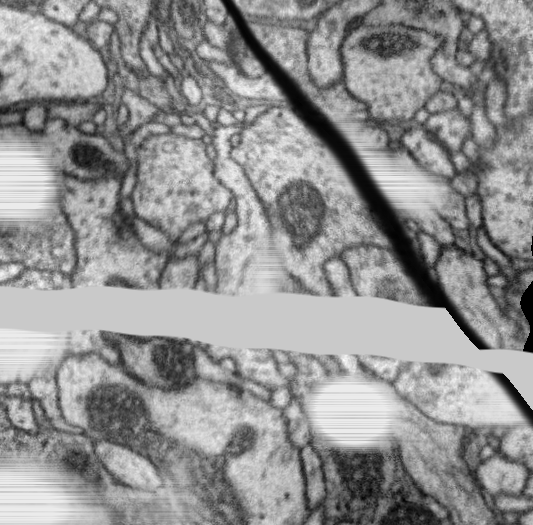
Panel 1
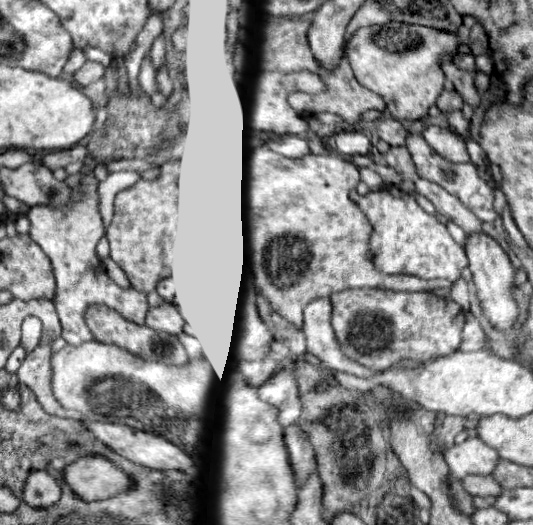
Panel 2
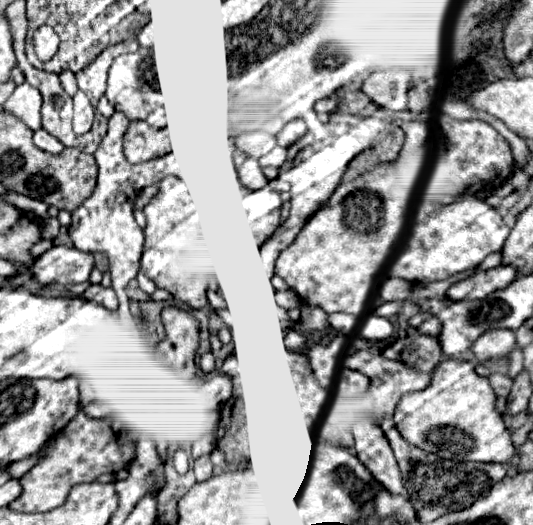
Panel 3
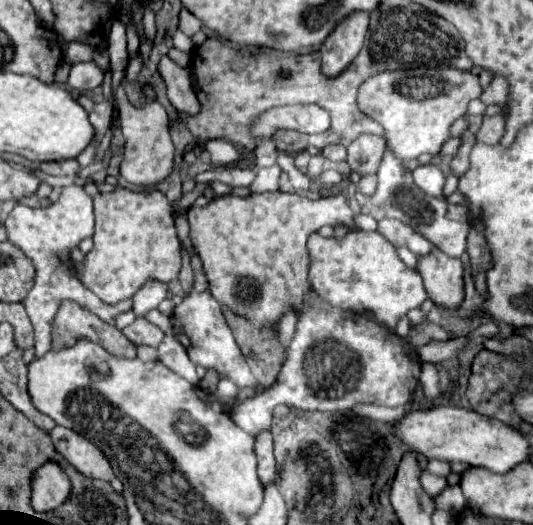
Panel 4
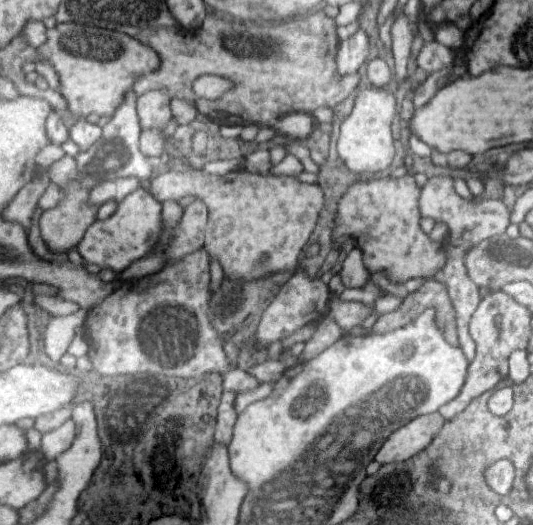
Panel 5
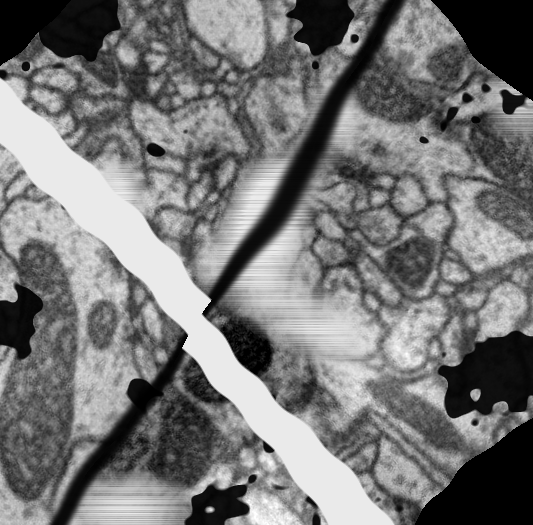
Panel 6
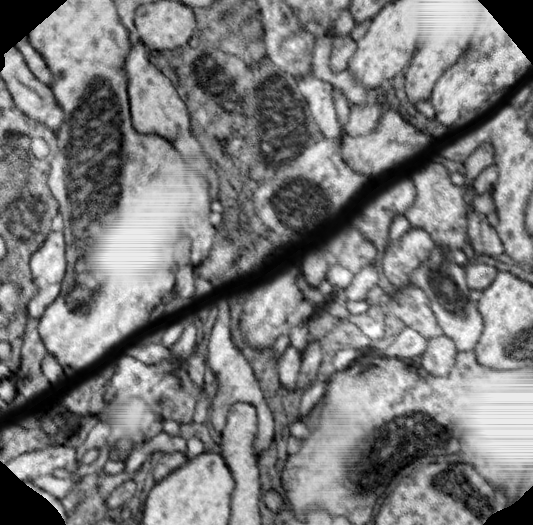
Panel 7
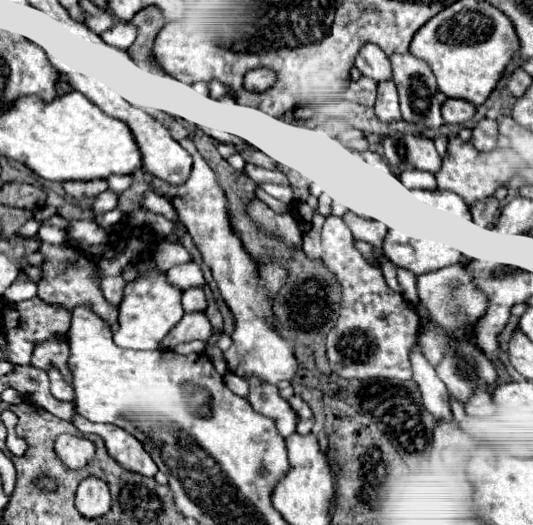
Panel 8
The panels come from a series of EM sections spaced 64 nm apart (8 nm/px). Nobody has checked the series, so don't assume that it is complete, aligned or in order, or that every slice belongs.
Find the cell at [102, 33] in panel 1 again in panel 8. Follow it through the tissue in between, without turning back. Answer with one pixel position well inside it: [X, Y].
[122, 35]

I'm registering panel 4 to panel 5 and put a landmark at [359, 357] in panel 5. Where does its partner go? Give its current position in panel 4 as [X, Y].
[140, 376]

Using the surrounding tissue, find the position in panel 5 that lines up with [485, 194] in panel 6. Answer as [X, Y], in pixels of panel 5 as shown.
[113, 47]

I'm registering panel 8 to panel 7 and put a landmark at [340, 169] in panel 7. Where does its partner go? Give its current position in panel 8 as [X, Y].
[411, 351]

